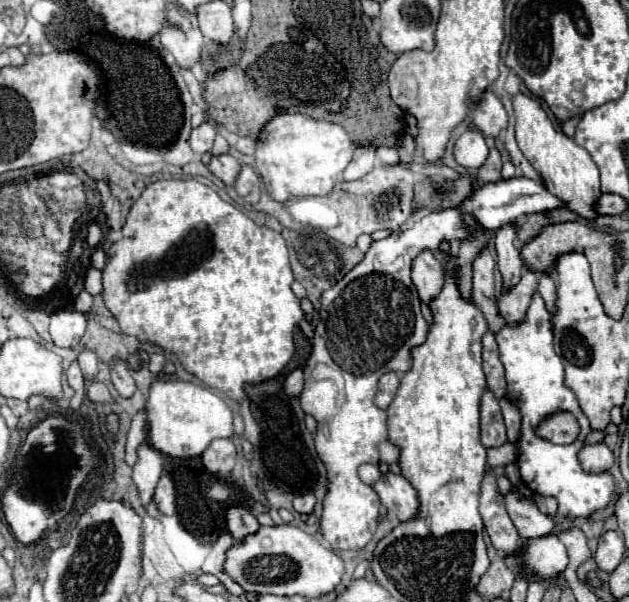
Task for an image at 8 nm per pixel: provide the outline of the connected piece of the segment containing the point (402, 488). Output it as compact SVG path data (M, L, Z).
M387 471L373 485L373 489L381 499L381 505L387 511L393 511L399 517L399 521L407 521L407 519L415 517L417 507L419 507L417 491L403 475L395 475L395 473Z

